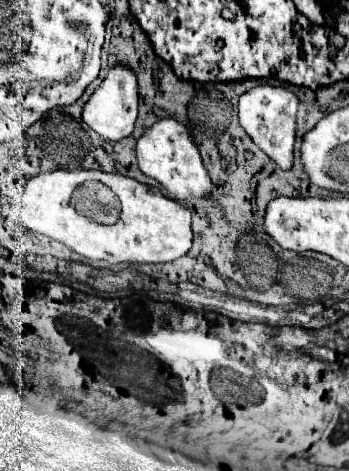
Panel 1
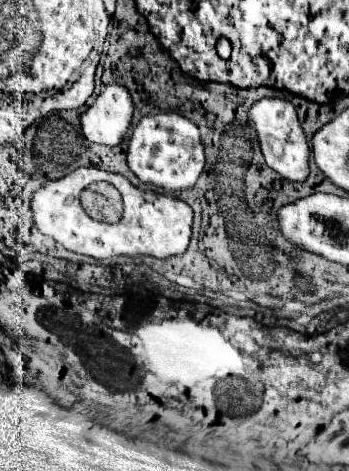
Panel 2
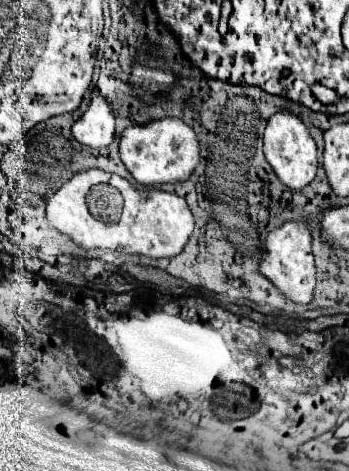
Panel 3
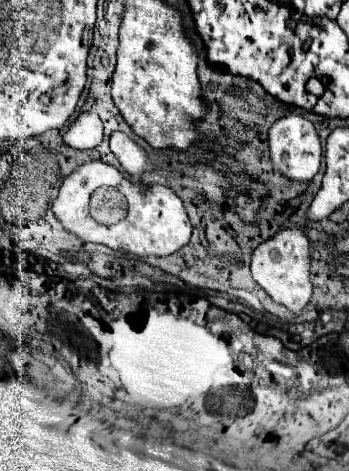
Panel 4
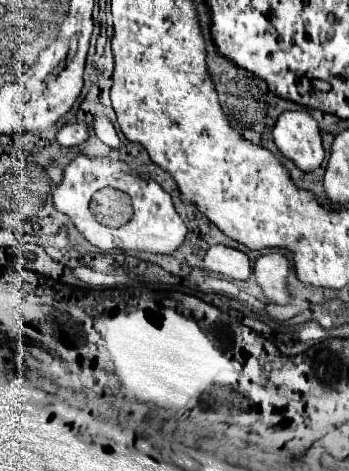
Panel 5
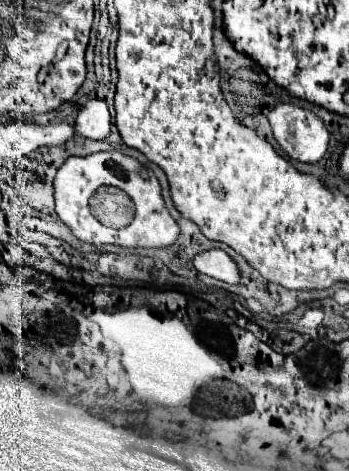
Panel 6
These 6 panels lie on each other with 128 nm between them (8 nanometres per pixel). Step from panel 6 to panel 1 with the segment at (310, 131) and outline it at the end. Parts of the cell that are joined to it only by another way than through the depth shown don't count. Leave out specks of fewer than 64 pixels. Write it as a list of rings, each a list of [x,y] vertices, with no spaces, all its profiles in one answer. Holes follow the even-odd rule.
[[[270,84],[254,86],[252,90],[244,92],[238,102],[240,126],[254,140],[254,144],[260,150],[264,150],[284,170],[288,170],[292,166],[294,136],[296,136],[296,108],[298,106],[300,106],[300,98],[294,92],[290,92],[282,86],[270,86]]]

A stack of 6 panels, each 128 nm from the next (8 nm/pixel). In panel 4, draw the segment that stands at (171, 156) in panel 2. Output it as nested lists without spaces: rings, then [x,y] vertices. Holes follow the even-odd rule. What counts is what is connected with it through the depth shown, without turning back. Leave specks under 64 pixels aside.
[[[114,132],[110,136],[110,150],[128,174],[144,174],[156,168],[156,164],[150,162],[146,150],[130,140],[124,132]]]

